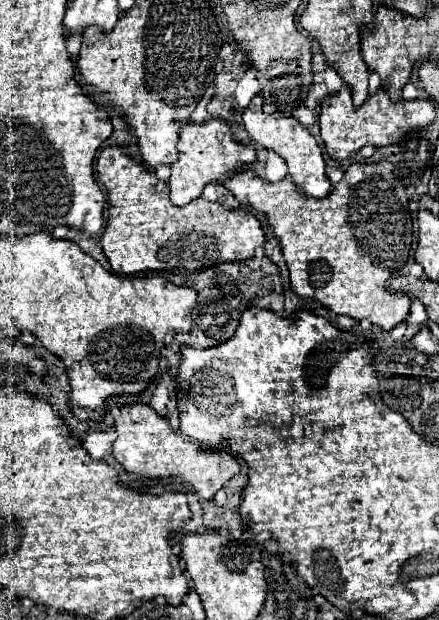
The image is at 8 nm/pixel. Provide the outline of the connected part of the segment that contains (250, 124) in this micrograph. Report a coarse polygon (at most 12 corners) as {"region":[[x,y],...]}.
{"region":[[258,93],[242,115],[254,143],[276,151],[308,197],[326,197],[322,149],[286,113]]}

